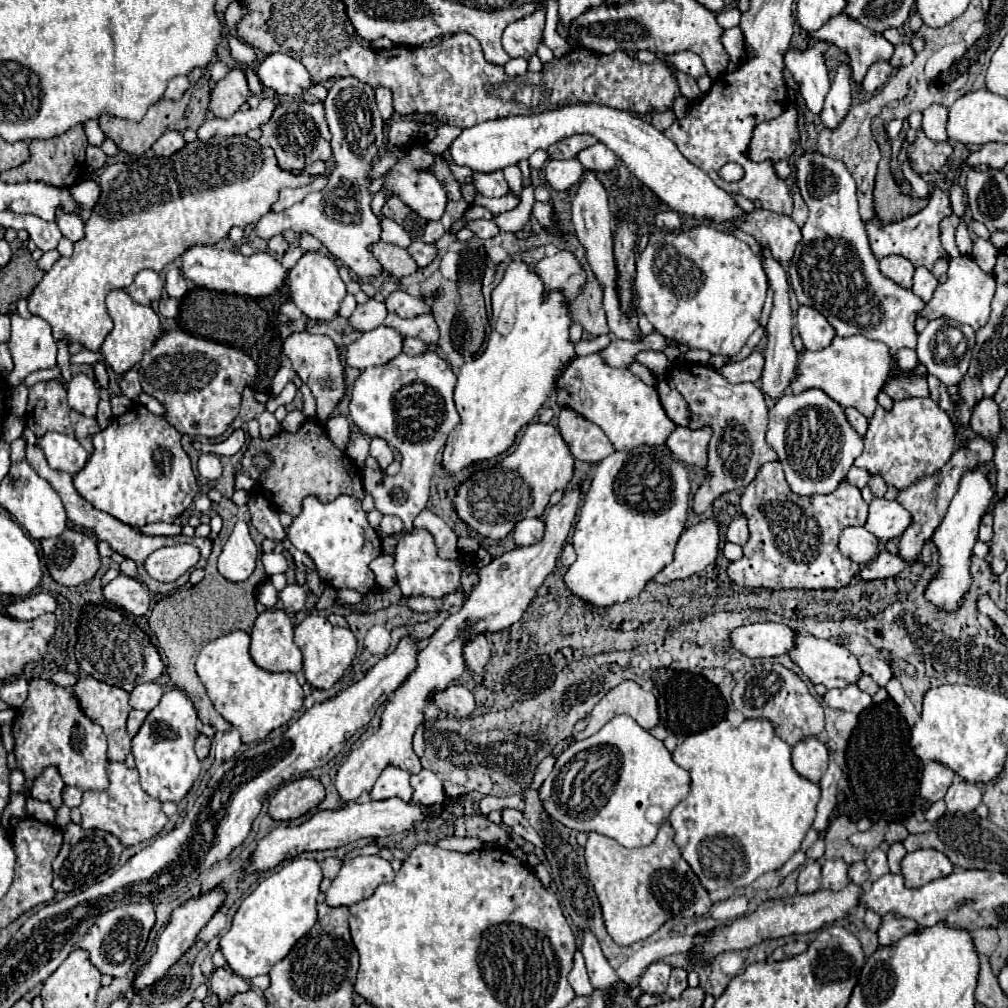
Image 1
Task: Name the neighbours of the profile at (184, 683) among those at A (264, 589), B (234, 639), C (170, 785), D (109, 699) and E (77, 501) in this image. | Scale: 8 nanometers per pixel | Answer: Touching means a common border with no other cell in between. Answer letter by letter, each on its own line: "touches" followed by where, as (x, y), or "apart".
A: touches (257, 587)
B: touches (202, 681)
C: touches (190, 700)
D: apart
E: touches (209, 555)

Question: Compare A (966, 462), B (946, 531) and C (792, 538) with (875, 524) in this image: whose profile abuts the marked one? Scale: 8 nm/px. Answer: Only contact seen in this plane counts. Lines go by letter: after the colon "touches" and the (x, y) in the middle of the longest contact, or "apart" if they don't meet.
A: touches (910, 515)
B: apart
C: touches (867, 514)

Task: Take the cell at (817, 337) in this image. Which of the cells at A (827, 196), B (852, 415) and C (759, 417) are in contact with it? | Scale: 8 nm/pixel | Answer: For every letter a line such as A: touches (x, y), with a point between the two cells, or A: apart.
A: touches (822, 315)
B: apart
C: apart

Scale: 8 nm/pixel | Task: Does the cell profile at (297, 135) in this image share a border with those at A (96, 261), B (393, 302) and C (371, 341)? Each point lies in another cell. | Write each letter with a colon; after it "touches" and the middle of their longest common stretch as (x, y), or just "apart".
A: touches (275, 157)
B: apart
C: apart

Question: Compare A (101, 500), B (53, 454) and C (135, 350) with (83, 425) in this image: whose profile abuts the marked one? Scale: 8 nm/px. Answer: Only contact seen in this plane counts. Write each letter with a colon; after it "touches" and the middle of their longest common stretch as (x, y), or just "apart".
A: touches (92, 441)
B: touches (79, 442)
C: apart

